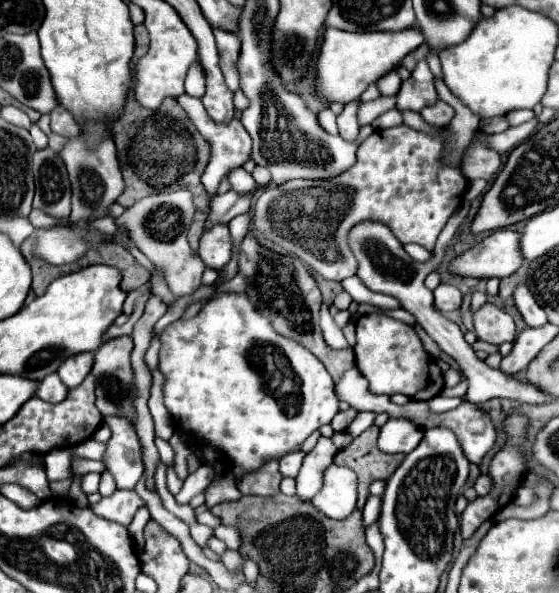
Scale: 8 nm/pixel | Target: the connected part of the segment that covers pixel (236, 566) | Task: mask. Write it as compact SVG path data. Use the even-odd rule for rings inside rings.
M225 550L221 554L221 562L225 564L225 568L231 572L231 574L237 574L241 572L243 568L243 560L241 560L241 554L237 550Z

